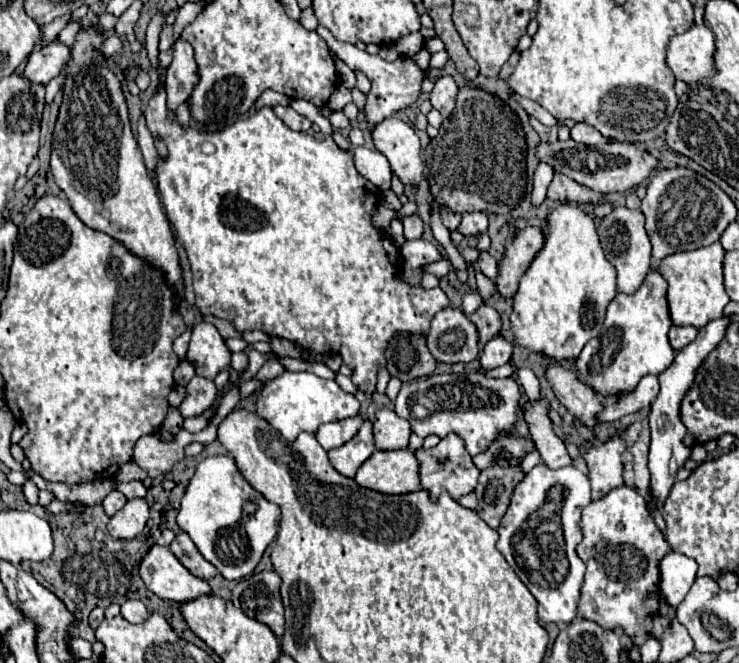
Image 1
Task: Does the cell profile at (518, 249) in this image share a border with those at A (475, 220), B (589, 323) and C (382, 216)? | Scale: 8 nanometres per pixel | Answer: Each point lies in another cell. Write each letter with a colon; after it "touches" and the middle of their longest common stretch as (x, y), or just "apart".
A: apart
B: touches (531, 261)
C: apart

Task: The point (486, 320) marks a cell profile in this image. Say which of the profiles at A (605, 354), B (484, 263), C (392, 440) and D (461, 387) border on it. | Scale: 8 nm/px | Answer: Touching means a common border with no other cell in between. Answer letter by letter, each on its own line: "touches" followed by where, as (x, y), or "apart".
A: apart
B: apart
C: apart
D: apart

